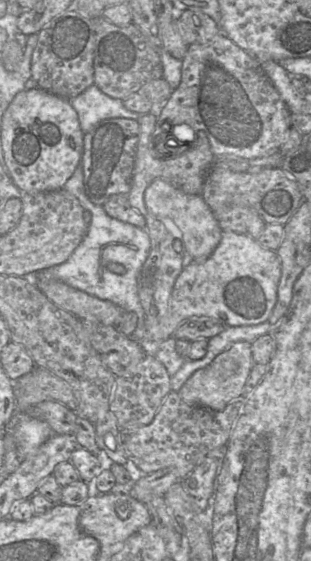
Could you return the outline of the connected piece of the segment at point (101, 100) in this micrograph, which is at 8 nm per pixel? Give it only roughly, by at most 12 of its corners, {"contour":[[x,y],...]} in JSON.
{"contour":[[94,84],[73,98],[84,133],[111,118],[139,120]]}

